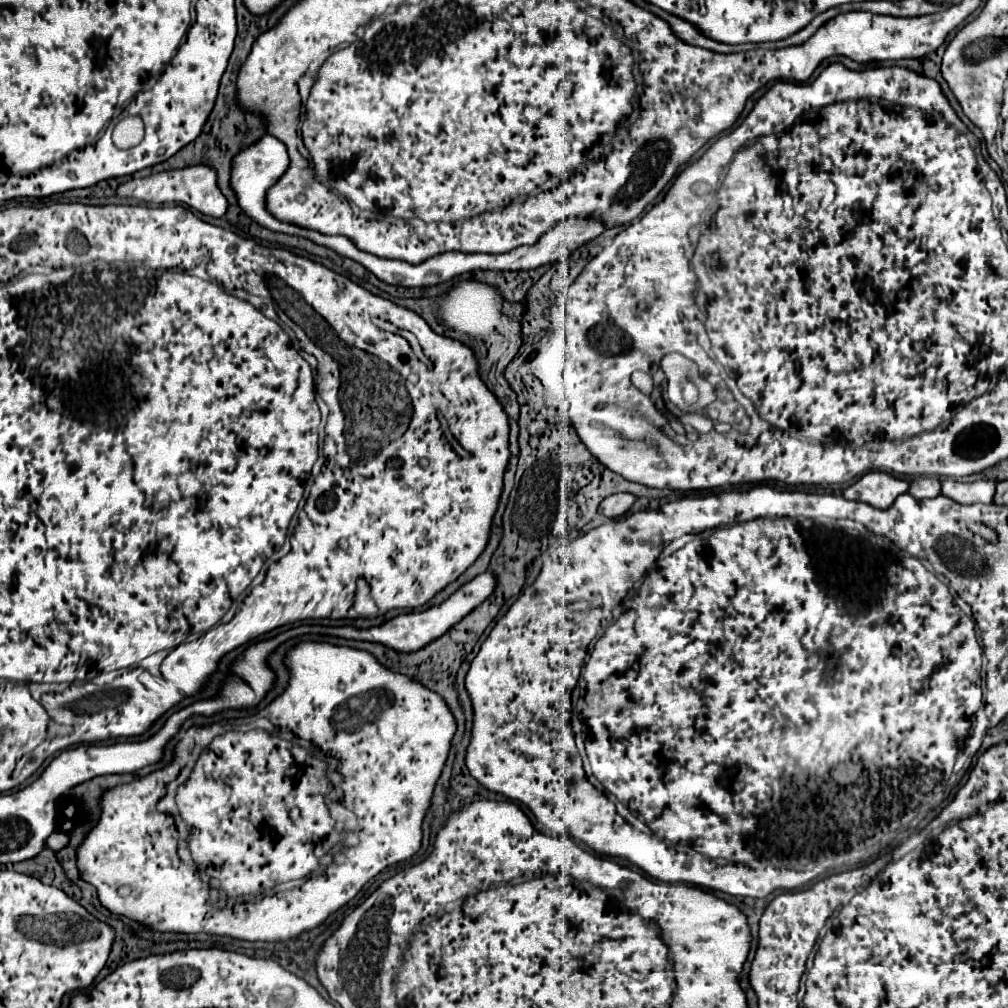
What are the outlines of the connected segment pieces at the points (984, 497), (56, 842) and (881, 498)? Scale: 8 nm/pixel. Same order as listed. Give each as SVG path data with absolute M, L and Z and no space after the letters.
M946 478L942 482L942 494L960 502L960 504L992 504L996 482L976 480L976 482L954 482Z
M54 832L54 834L50 834L46 838L46 848L54 850L54 852L58 852L60 848L64 848L66 844L68 844L68 836L66 834L60 834L60 832Z
M868 472L862 478L858 478L852 486L848 486L844 490L844 496L848 500L866 502L876 508L888 508L906 490L908 490L906 480L900 480L886 472Z

